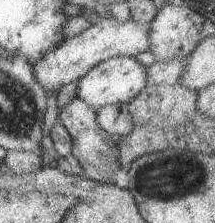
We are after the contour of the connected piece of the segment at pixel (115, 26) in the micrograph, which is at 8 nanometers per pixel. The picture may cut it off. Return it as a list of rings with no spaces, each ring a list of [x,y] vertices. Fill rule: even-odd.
[[[113,17],[98,18],[88,29],[63,40],[59,47],[47,52],[40,61],[32,65],[33,75],[38,79],[39,85],[44,87],[46,93],[57,92],[63,85],[83,77],[92,67],[106,59],[115,56],[134,57],[146,51],[149,42],[149,28],[133,19],[122,22]]]

